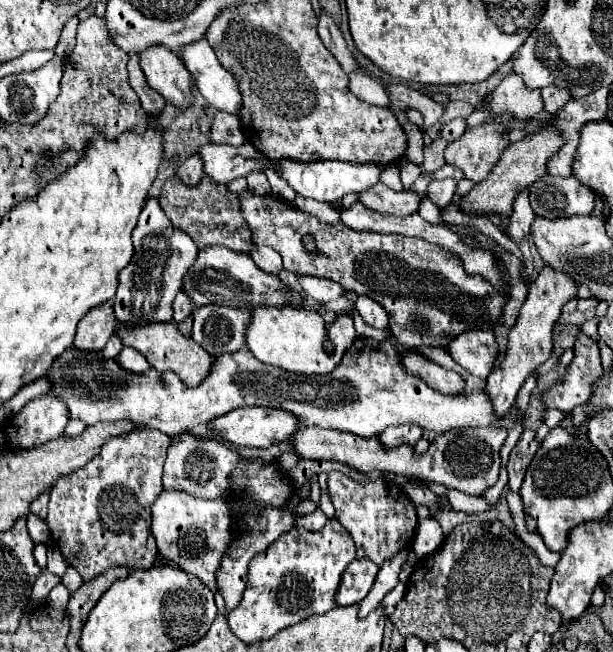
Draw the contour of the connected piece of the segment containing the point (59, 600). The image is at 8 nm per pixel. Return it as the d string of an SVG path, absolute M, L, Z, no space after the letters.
M59 583L47 597L47 603L57 607L57 609L65 609L67 601L69 601L69 591L67 591L67 587L63 583Z

